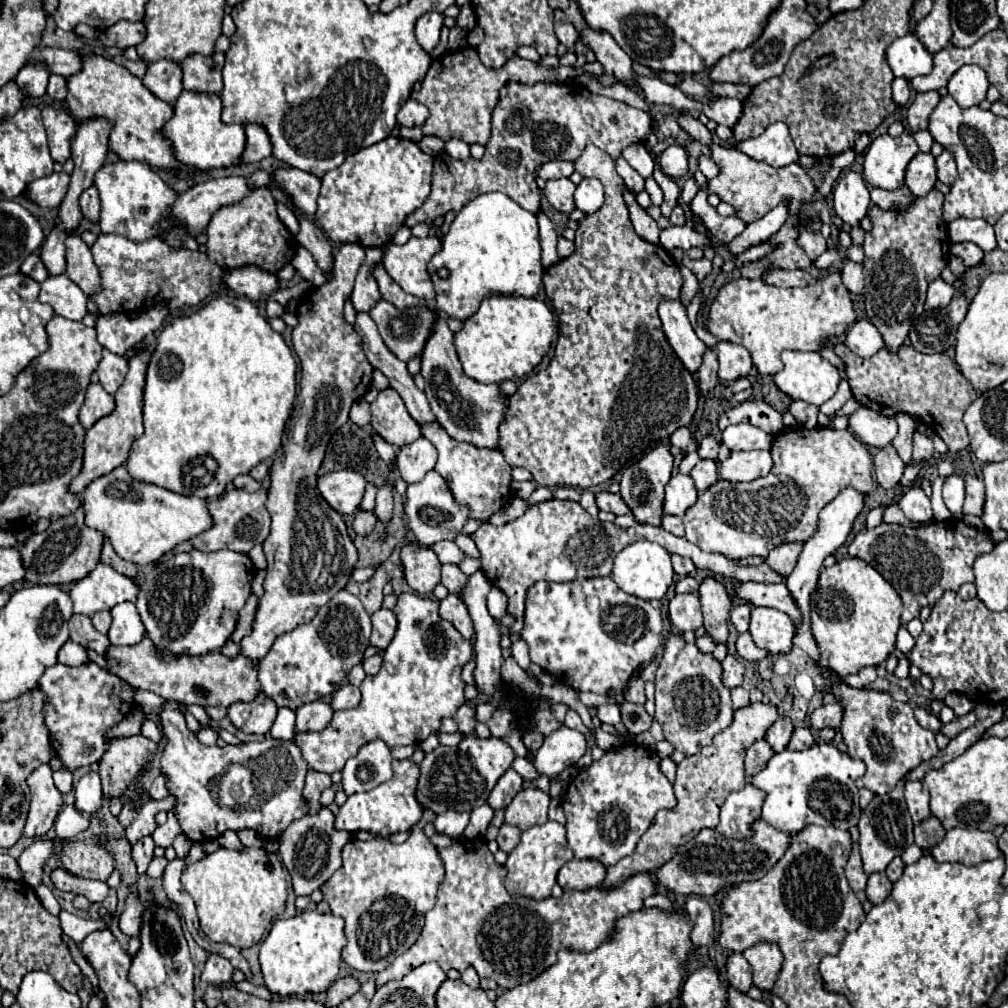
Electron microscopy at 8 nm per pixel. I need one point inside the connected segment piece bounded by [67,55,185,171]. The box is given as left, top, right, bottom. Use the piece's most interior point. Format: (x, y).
(107, 89)

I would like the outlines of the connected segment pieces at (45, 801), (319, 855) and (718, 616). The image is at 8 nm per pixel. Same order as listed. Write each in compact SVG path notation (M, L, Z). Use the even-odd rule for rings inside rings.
M49 763L37 767L29 775L27 783L31 789L31 807L29 807L27 823L23 829L23 837L41 839L53 827L53 823L63 807L63 797L53 783Z
M323 807L319 813L307 813L301 819L295 819L279 837L279 851L277 855L285 863L287 871L291 871L293 877L293 891L297 897L311 895L315 889L319 889L323 883L329 881L329 877L341 867L341 849L351 839L351 833L337 831L333 827L335 815Z
M705 579L699 587L699 599L703 607L705 631L715 639L717 645L727 643L727 619L731 611L731 599L723 585L715 579Z

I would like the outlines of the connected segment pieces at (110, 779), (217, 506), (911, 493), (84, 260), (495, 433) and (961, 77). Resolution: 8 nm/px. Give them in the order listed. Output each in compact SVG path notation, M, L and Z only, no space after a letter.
M133 735L133 737L117 737L109 743L109 749L103 753L101 761L99 761L99 775L103 781L103 793L105 795L121 795L127 789L131 789L135 775L145 769L147 759L151 759L153 751L157 749L155 741L149 741L141 735Z
M231 489L223 493L221 497L215 497L209 501L209 511L213 515L213 527L197 539L193 539L195 549L199 551L219 551L219 549L231 549L239 553L249 553L257 543L263 543L269 535L269 513L265 509L267 501L267 489L259 489L255 493L247 493L245 489Z
M911 487L905 491L905 495L901 497L899 501L899 507L901 511L905 513L905 517L909 521L915 521L915 523L927 523L929 519L933 519L933 513L931 513L931 501L929 497L925 495L925 491L921 487Z
M71 235L67 241L67 271L65 275L75 281L85 295L101 291L101 273L93 261L91 249L81 241L79 235Z
M445 319L437 323L437 331L433 331L433 339L429 339L429 343L425 345L425 351L421 355L421 375L427 385L425 395L431 403L431 409L437 415L441 427L453 439L461 443L463 441L471 443L477 449L491 449L491 451L501 449L499 425L505 421L509 401L499 385L483 385L463 373L453 345L453 333L447 327Z
M965 65L961 67L947 83L949 95L961 105L961 107L975 107L985 99L989 81L981 67L977 65Z

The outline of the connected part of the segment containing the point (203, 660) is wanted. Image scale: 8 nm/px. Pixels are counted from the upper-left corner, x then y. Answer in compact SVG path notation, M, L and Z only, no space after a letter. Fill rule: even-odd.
M145 635L145 639L135 647L113 647L109 649L107 663L115 675L127 681L135 689L147 689L163 699L175 699L185 703L195 703L203 707L229 707L233 703L247 703L255 699L263 689L257 671L249 659L225 657L223 653L209 653L203 657L173 659L171 655L159 655Z

